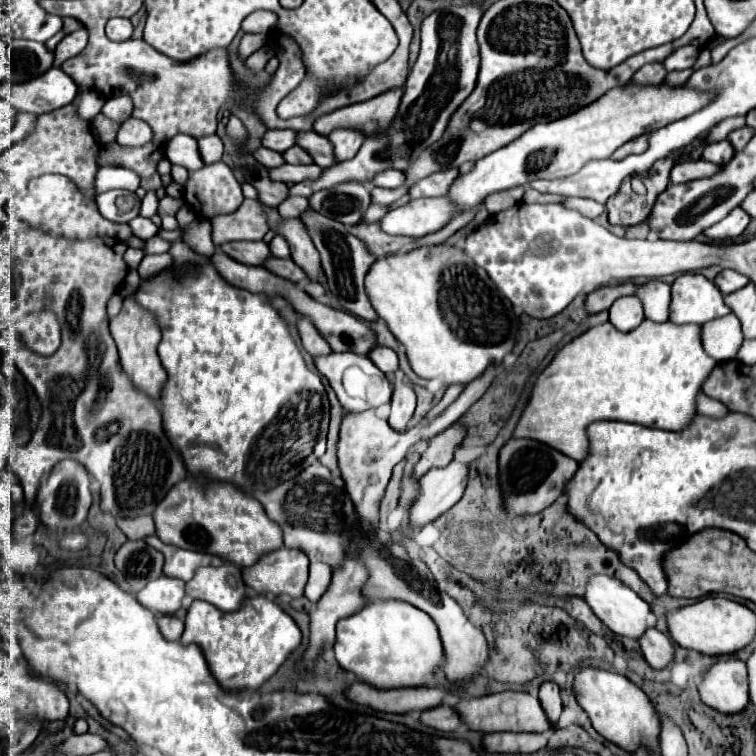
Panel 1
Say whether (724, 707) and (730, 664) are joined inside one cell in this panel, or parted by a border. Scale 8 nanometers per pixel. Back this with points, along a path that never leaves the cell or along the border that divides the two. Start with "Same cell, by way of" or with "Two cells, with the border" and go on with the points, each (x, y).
Same cell, by way of (727, 686)

